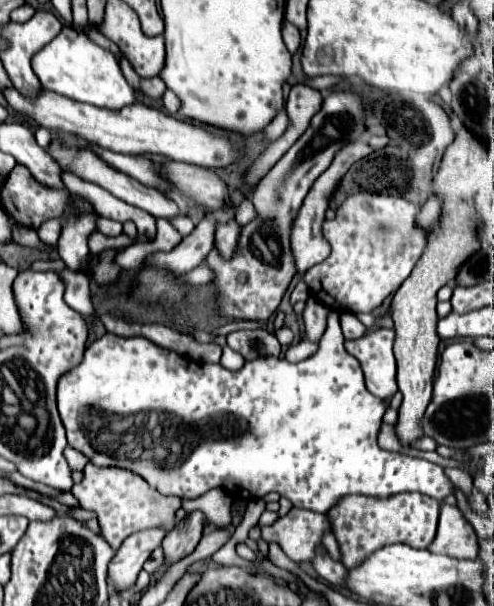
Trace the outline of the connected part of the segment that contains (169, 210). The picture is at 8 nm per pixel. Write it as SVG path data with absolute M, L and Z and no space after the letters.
M52 139L48 153L60 163L62 169L64 169L64 165L68 165L68 169L72 169L74 175L78 175L78 177L82 177L82 179L88 179L88 181L92 181L92 183L104 187L106 191L110 191L110 193L116 195L118 199L122 199L122 201L126 201L126 203L130 203L130 205L134 205L134 207L140 207L140 209L148 211L148 213L154 215L156 219L162 217L162 219L168 219L168 221L170 221L170 219L176 219L176 217L186 215L186 213L184 213L170 197L166 197L162 191L156 191L156 189L152 189L152 187L146 187L146 185L142 185L140 181L128 177L126 173L120 173L120 171L112 169L108 163L104 163L100 157L92 155L92 151L88 151L88 149L80 149L80 151L64 149L56 139Z

